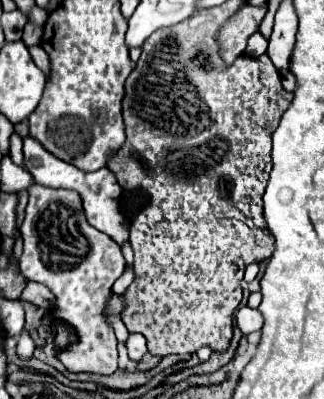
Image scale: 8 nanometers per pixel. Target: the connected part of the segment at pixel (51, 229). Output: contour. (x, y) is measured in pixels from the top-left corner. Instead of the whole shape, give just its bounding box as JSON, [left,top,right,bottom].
[19,183,125,375]

